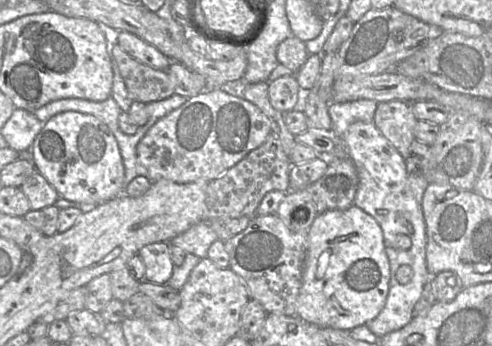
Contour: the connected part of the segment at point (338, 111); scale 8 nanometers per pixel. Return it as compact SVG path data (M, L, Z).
M356 100L345 103L331 103L329 115L332 120L332 134L336 139L336 153L327 156L329 163L333 159L349 158L346 148L342 144L342 136L354 122L374 122L378 102L374 100Z

